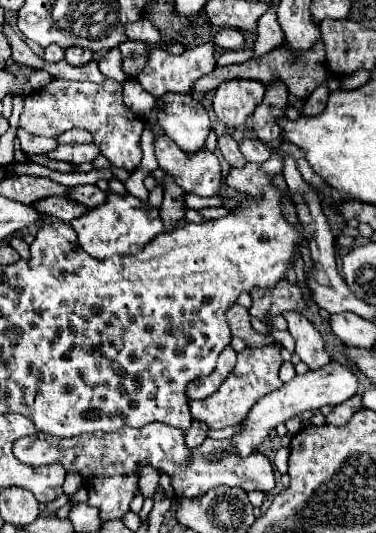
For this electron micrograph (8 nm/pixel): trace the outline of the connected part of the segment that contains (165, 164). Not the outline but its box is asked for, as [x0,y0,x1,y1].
[155,136,223,196]

